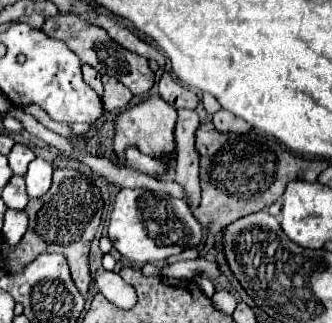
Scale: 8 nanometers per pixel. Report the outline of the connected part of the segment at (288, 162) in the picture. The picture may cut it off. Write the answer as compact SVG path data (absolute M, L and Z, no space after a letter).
M204 123L196 131L196 149L200 153L202 201L194 211L194 217L212 235L222 233L228 223L234 223L240 217L270 207L280 199L286 183L296 181L302 173L302 157L288 153L278 141L260 133L218 133L212 123Z

